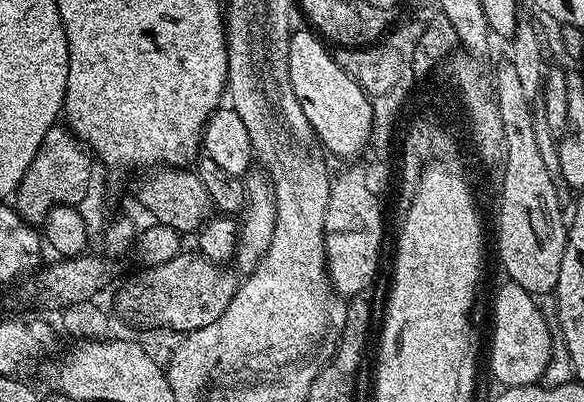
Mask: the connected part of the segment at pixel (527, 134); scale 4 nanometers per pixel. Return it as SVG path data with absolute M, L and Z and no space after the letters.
M509 62L496 68L494 84L498 110L502 114L502 134L506 142L506 158L500 180L500 213L496 216L496 252L509 281L522 286L535 296L551 293L557 286L558 270L562 270L562 254L568 241L566 212L560 209L560 196L542 162L534 139L531 122L532 106L523 96L521 80Z

